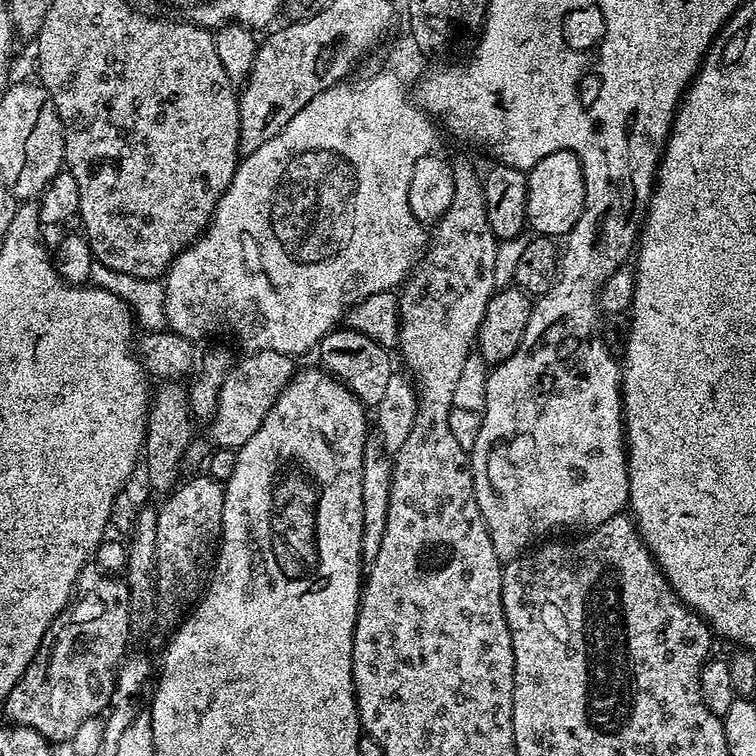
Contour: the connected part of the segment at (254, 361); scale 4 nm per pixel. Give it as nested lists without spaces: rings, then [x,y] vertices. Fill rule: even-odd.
[[[262,350],[241,355],[226,375],[218,394],[217,410],[210,420],[212,440],[216,448],[239,450],[262,426],[266,414],[279,398],[280,391],[292,381],[298,371],[297,361],[278,350]]]

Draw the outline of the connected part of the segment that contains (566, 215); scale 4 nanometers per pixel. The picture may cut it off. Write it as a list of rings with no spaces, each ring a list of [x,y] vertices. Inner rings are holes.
[[[558,150],[554,154],[546,154],[546,158],[539,160],[533,168],[527,169],[528,189],[526,190],[527,227],[538,236],[551,236],[553,238],[567,237],[568,232],[578,222],[584,213],[584,199],[586,186],[582,174],[582,162],[570,150]]]

